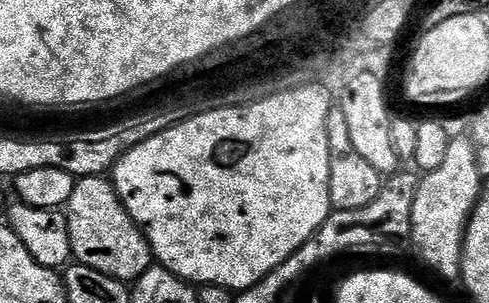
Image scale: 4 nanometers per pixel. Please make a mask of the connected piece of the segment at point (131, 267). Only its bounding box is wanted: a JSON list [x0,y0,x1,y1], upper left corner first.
[65,176,153,283]

